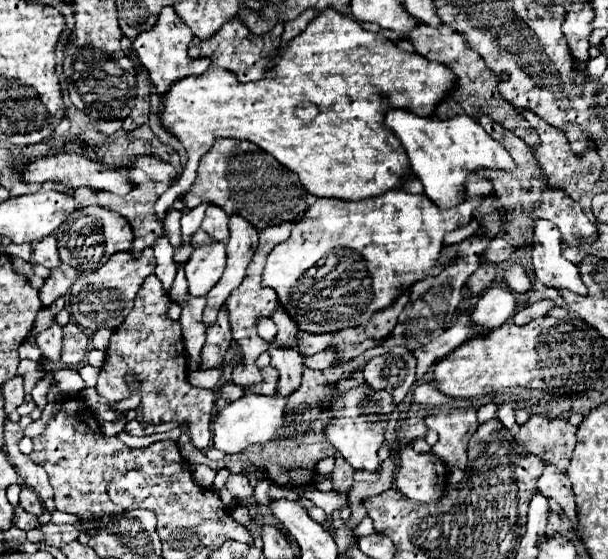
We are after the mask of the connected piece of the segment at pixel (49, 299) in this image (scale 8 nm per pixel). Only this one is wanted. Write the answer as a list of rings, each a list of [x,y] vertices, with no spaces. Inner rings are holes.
[[[59,265],[57,269],[51,271],[53,275],[45,281],[43,289],[39,291],[39,297],[41,297],[41,303],[43,307],[49,307],[51,303],[55,303],[59,297],[63,297],[69,287],[75,283],[75,279],[79,277],[79,271],[73,269],[71,265]]]

